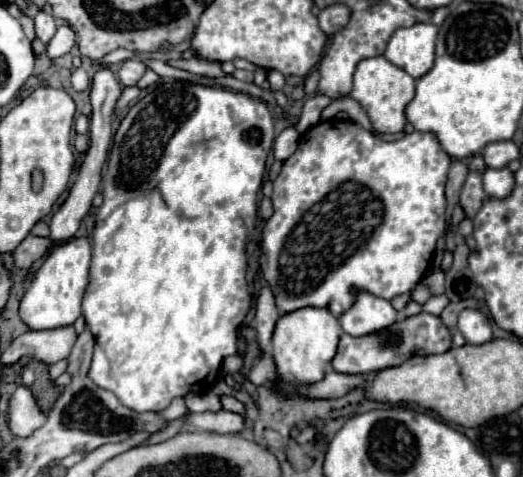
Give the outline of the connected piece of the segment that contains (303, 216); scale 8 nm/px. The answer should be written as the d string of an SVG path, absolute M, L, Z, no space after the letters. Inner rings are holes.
M325 120L319 122L317 126L313 126L311 130L307 130L305 134L301 134L299 140L299 148L295 150L293 156L289 156L283 162L283 170L277 176L277 180L273 182L273 216L265 222L263 226L263 240L261 240L261 256L259 256L259 266L265 278L265 284L271 288L273 296L275 296L275 304L281 316L313 306L313 308L329 308L331 314L335 314L337 318L341 318L343 312L347 312L357 294L359 292L371 292L375 296L381 296L385 300L393 300L397 294L405 294L409 292L413 286L419 284L419 280L423 278L423 274L429 268L429 262L433 260L433 252L435 252L435 242L439 240L439 236L443 236L445 232L445 180L447 180L447 170L449 170L451 158L443 152L443 148L439 146L437 138L433 134L425 134L425 132L413 132L413 134L405 134L401 140L381 140L379 136L375 136L373 132L361 128L359 124L351 122L351 120Z

